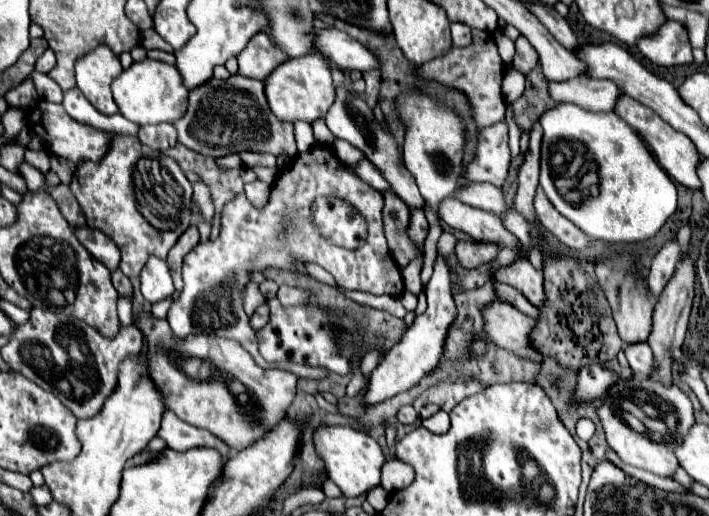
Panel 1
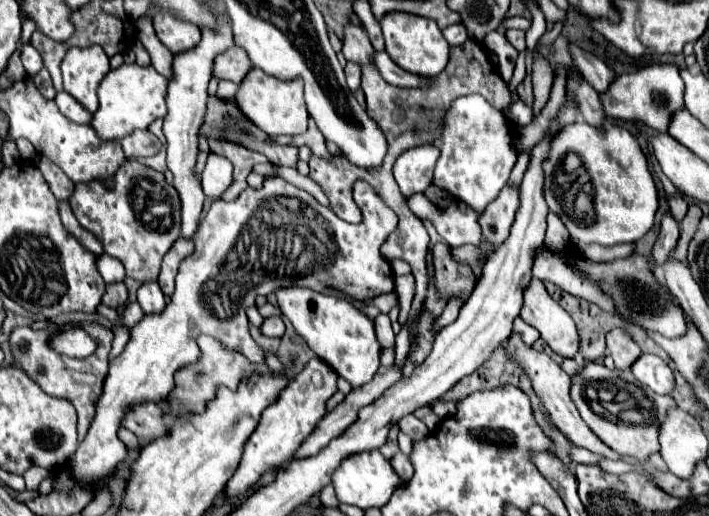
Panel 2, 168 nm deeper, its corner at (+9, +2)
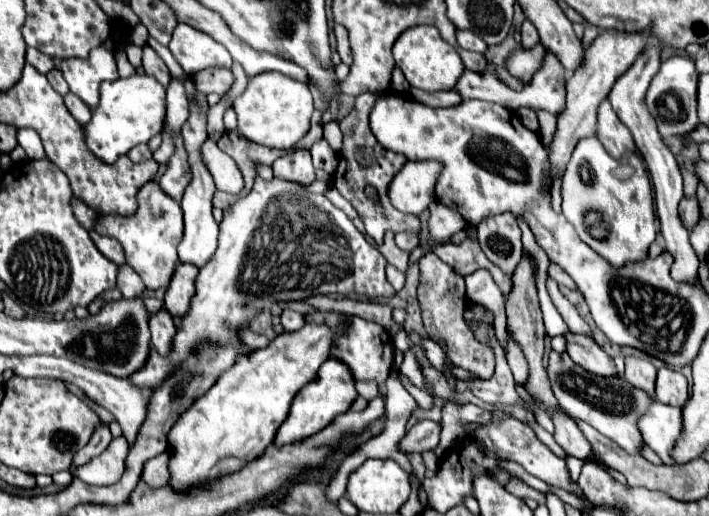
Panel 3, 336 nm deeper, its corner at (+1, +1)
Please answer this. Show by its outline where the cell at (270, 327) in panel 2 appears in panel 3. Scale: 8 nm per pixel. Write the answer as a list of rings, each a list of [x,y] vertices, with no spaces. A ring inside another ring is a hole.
[[[284,309],[282,325],[284,325],[284,331],[298,331],[304,325],[304,315],[290,311],[290,309]]]

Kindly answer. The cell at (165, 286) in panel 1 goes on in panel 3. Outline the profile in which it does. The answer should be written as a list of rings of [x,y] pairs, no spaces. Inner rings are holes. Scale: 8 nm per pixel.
[[[158,311],[150,315],[150,331],[152,331],[152,347],[158,355],[168,355],[172,351],[172,339],[176,335],[176,327],[168,311]]]

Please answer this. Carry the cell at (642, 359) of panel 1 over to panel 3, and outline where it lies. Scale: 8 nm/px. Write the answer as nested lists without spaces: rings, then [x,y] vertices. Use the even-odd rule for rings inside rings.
[[[662,367],[658,369],[658,379],[656,379],[656,399],[660,403],[672,405],[672,407],[682,407],[688,399],[688,381],[682,373]]]

